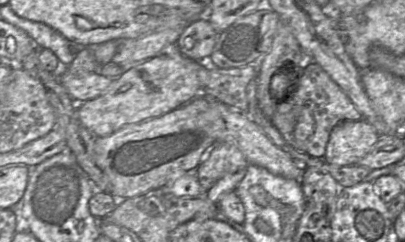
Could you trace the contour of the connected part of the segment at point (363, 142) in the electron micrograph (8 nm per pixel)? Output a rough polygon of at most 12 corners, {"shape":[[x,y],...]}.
{"shape":[[364,119],[330,133],[323,160],[355,165],[378,138]]}

